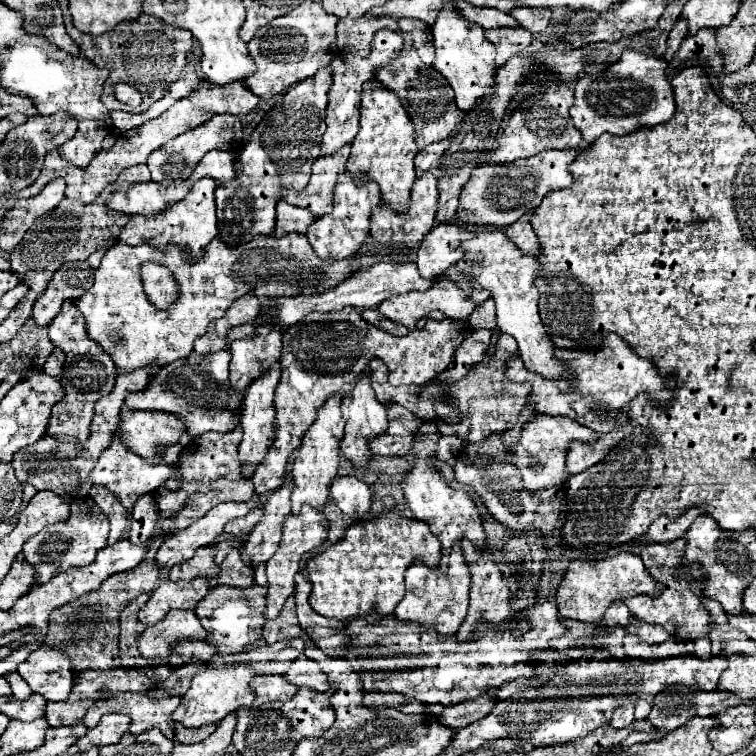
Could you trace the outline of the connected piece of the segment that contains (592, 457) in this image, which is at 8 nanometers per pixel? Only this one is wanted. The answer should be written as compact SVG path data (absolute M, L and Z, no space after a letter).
M620 429L610 431L606 435L600 435L598 441L594 441L594 445L586 445L582 441L572 441L570 449L566 451L566 471L570 475L582 473L588 467L592 467L594 463L602 461L604 455L616 445L620 443Z

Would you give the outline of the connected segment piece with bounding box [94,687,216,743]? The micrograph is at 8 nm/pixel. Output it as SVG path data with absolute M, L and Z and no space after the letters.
M152 687L144 693L114 693L104 701L96 701L94 709L100 715L106 715L106 713L124 713L124 715L128 715L131 720L129 731L134 735L139 735L148 729L157 728L166 737L174 739L178 743L198 743L198 741L204 741L210 733L214 733L216 725L202 725L198 729L186 729L186 727L178 725L178 721L171 721L170 713L180 705L180 701L182 701L180 695L170 695L164 687Z

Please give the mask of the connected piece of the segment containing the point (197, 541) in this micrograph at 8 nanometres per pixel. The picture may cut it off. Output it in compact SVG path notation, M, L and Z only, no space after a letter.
M256 493L250 501L216 505L204 517L196 519L190 527L182 529L178 533L172 533L168 539L162 541L162 545L156 553L158 565L172 567L176 563L188 561L198 547L214 543L222 535L222 529L230 519L244 517L246 513L250 513L250 509L254 509L258 505L260 505L260 495L256 495Z

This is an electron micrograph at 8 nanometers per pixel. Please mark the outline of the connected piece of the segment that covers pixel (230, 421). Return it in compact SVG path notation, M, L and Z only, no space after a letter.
M224 349L206 355L192 353L190 357L164 365L142 391L130 393L124 403L130 409L178 413L192 423L192 429L196 429L200 435L208 431L228 433L234 429L234 425L238 425L238 421L232 417L232 411L242 405L242 395L234 393L228 385L228 361L230 353Z

